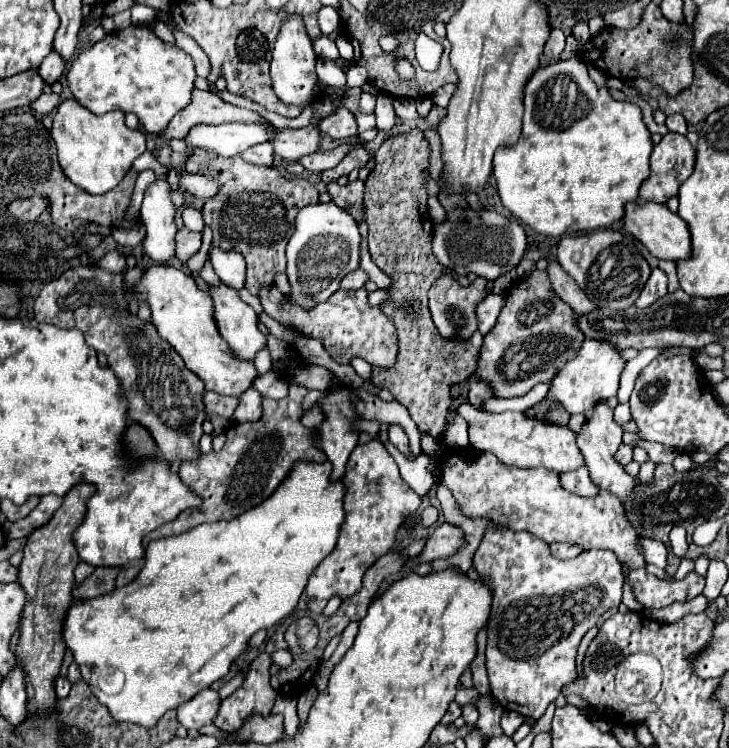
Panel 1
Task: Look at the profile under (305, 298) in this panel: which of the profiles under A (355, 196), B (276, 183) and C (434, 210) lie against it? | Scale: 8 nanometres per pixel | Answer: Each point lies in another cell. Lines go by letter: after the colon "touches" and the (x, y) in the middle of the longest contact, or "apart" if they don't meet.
A: touches (345, 211)
B: touches (293, 233)
C: apart

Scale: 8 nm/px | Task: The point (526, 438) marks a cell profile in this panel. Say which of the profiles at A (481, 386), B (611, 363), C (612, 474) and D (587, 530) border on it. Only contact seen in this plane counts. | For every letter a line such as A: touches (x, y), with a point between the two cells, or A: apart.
A: touches (474, 407)
B: touches (532, 417)
C: touches (579, 449)
D: touches (514, 465)

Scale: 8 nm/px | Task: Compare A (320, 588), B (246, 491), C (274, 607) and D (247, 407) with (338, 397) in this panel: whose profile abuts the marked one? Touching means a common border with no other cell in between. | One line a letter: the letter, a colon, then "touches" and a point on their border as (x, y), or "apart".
A: touches (346, 462)
B: touches (317, 444)
C: touches (331, 471)
D: apart

